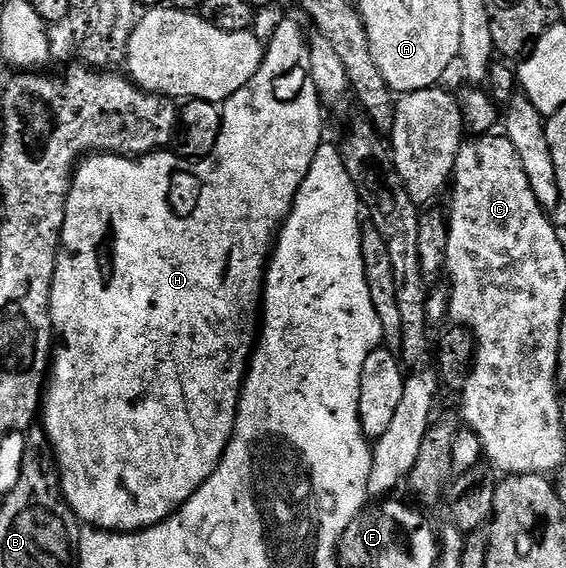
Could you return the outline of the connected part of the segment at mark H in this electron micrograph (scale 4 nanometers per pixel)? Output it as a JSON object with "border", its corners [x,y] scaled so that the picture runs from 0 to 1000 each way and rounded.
{"border":[[[496,39],[482,69],[466,83],[461,116],[451,134],[443,134],[435,151],[422,155],[422,162],[396,180],[387,254],[364,278],[329,282],[297,262],[244,275],[171,268],[138,290],[129,324],[122,329],[108,435],[101,440],[97,486],[90,500],[87,555],[97,607],[90,618],[83,678],[76,687],[76,755],[101,805],[115,884],[129,898],[138,921],[168,933],[216,940],[279,926],[316,898],[323,886],[337,880],[337,873],[359,859],[359,852],[389,817],[412,766],[426,676],[433,669],[443,611],[451,602],[445,586],[440,590],[436,583],[426,581],[433,574],[433,551],[447,530],[447,537],[456,530],[489,408],[514,373],[521,345],[549,296],[549,282],[557,282],[557,268],[567,259],[567,194],[567,169],[546,130],[541,55],[535,56],[525,39]]]}

